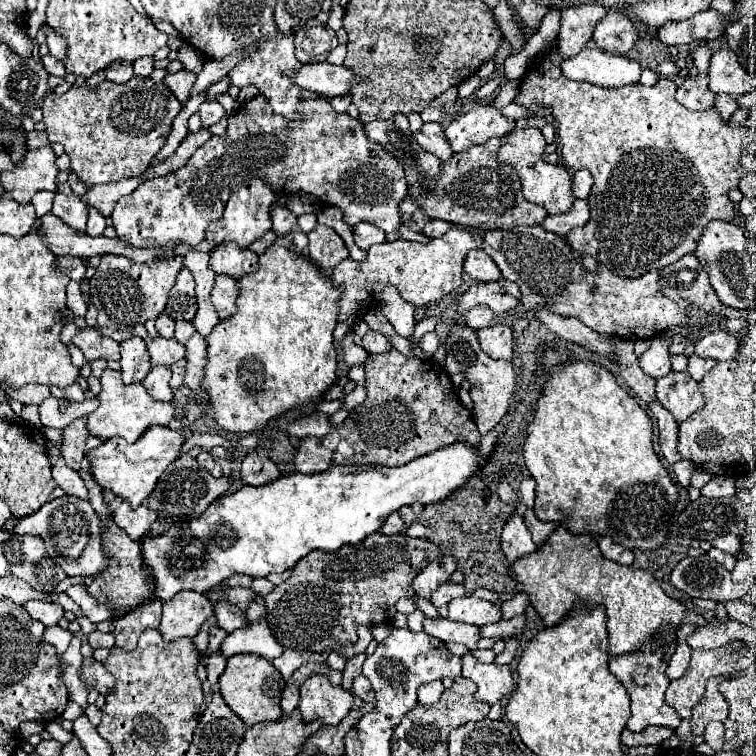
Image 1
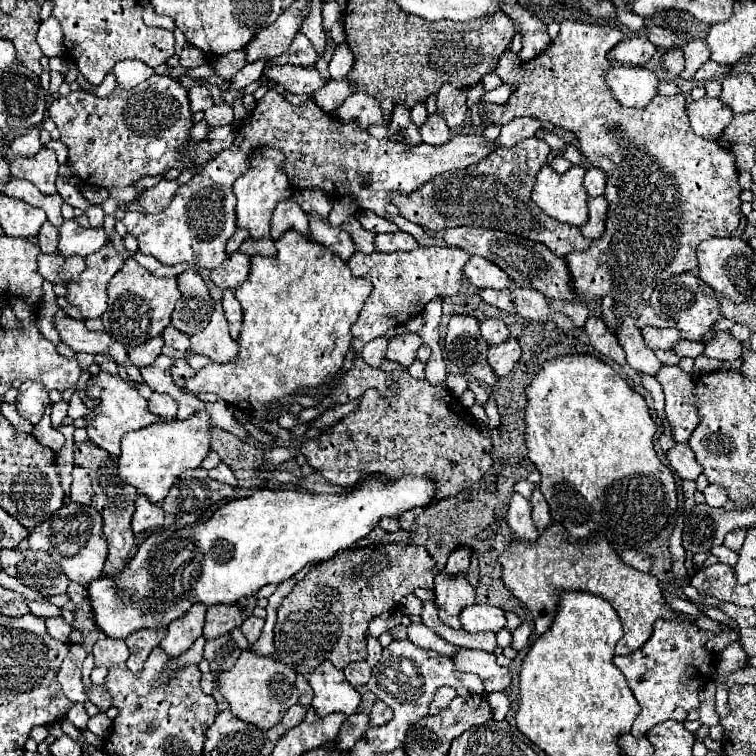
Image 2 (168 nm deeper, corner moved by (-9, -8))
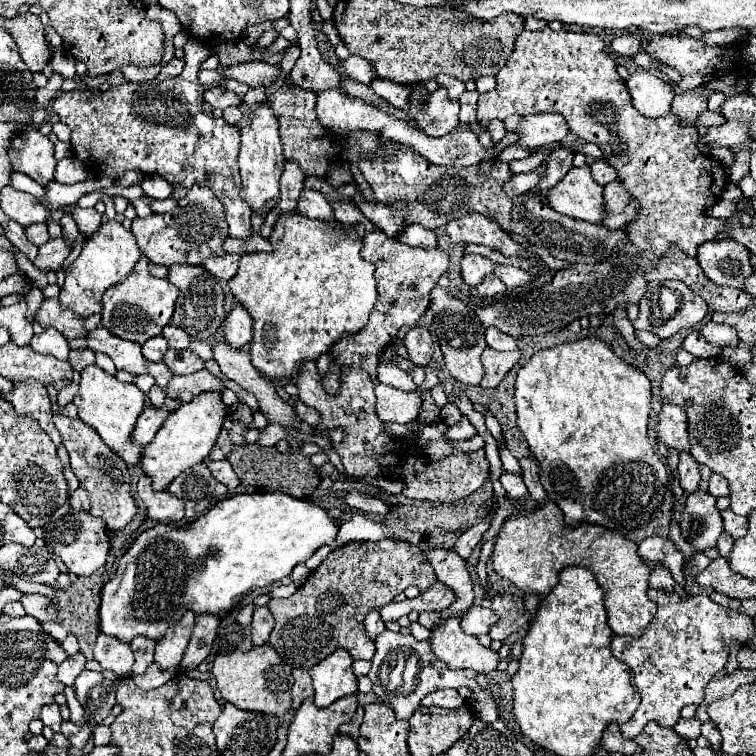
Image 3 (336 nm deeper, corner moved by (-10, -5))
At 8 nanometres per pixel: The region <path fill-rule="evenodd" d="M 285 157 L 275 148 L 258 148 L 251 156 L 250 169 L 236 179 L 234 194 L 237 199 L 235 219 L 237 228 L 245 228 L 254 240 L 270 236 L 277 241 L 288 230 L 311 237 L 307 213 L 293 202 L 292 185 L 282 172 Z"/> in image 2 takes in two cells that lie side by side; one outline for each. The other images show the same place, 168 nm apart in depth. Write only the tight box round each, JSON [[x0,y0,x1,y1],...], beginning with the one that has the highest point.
[[234,148,292,240],[269,199,311,241]]

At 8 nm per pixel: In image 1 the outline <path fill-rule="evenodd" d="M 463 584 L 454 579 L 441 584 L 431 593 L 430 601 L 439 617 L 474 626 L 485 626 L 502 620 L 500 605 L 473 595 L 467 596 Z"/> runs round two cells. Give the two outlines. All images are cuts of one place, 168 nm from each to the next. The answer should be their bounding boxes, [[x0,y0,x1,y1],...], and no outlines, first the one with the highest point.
[[430,579,466,617],[448,595,502,627]]

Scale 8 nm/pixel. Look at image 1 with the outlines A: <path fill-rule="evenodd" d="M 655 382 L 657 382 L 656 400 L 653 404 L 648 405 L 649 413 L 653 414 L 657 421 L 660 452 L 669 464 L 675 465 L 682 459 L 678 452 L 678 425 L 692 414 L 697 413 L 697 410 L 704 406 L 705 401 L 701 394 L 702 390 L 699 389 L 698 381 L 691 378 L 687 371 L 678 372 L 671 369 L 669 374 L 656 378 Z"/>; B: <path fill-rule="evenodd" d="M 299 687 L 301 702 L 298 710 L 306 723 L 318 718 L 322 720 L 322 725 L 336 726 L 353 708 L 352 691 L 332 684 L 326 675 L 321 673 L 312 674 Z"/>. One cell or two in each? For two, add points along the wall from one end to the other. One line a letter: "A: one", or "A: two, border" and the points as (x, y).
A: two, border (656, 400), (673, 417), (677, 425)
B: one

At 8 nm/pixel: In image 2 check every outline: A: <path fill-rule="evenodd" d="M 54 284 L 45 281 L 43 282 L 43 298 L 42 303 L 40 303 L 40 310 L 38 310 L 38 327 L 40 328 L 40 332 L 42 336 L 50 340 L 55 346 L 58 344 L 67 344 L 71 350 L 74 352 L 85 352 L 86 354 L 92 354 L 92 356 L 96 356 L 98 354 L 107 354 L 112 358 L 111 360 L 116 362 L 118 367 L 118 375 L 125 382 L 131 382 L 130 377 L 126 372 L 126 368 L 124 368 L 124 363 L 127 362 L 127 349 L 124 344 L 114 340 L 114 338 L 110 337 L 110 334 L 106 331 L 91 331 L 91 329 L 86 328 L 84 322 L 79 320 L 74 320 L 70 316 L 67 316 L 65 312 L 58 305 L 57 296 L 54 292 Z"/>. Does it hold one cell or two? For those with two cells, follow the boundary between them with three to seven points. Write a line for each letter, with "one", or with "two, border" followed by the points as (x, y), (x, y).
A: two, border (60, 309), (55, 313), (54, 323), (62, 342)

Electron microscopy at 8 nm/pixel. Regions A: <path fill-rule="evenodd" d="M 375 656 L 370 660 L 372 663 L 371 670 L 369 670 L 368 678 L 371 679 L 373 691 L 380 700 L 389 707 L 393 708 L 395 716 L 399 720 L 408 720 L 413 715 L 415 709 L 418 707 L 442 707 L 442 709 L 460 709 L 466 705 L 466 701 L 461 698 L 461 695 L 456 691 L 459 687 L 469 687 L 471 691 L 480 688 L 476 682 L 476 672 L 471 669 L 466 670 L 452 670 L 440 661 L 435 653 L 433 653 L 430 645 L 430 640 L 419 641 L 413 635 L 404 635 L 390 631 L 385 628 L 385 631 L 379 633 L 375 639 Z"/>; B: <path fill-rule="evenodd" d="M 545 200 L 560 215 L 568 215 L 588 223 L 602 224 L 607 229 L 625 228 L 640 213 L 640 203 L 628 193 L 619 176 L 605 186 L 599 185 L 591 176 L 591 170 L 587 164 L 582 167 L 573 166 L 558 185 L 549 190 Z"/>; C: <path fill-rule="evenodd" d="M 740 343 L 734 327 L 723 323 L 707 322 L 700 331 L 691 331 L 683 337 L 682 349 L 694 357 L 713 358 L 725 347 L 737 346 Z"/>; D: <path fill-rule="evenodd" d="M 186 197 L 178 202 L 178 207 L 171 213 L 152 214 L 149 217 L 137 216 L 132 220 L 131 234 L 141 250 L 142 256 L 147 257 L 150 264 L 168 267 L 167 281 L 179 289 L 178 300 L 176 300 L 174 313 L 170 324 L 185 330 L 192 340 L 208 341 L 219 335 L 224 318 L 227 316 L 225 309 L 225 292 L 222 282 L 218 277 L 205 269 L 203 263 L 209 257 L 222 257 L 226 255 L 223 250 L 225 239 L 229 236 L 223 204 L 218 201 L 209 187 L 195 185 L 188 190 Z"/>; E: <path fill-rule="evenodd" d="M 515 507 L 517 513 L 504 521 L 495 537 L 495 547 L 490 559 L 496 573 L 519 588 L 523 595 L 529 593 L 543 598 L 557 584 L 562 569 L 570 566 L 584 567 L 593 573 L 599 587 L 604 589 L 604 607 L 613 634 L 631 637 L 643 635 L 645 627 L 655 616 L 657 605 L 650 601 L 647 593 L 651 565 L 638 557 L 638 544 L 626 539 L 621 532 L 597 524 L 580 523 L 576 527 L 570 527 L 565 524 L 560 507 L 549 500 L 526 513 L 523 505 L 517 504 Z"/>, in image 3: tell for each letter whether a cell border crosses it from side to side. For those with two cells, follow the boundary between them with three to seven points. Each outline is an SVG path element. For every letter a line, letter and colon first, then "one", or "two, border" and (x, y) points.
A: two, border (456, 689), (445, 687), (429, 692), (420, 701), (421, 705)
B: two, border (604, 186), (602, 197), (605, 217), (602, 223)
C: two, border (700, 332), (709, 342), (719, 344), (723, 348)
D: two, border (202, 265), (176, 263), (168, 268)
E: one

